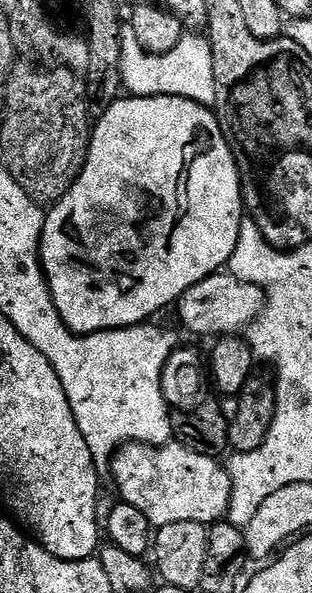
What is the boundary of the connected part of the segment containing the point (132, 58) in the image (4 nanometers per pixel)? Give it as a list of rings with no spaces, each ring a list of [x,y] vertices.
[[[121,27],[122,38],[122,78],[124,88],[134,96],[177,96],[193,100],[199,104],[215,105],[216,102],[216,75],[214,74],[214,58],[212,57],[212,45],[200,34],[188,34],[185,40],[180,40],[171,45],[167,50],[159,54],[150,54],[140,41],[137,29]]]

